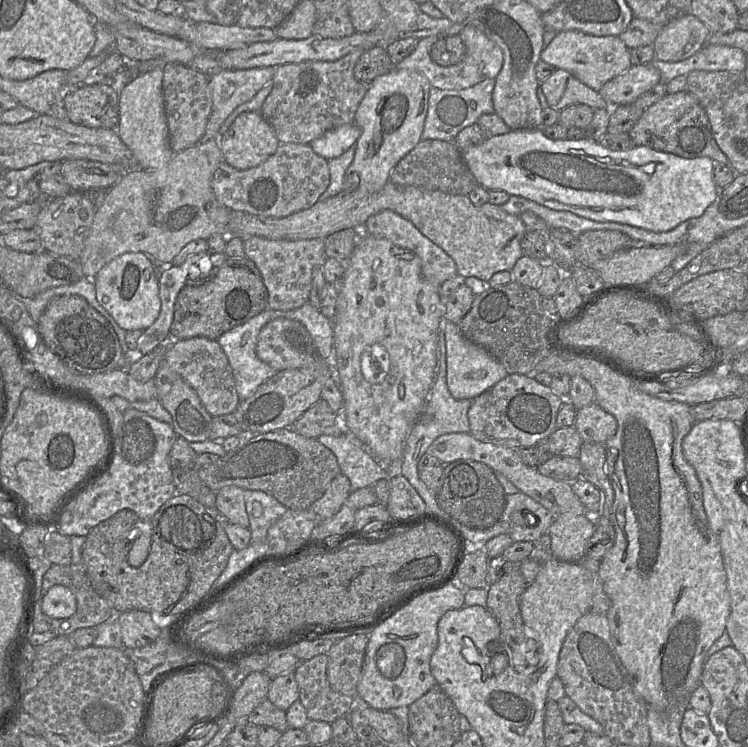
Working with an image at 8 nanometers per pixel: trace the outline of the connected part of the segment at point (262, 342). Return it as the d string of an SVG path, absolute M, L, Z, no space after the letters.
M277 318L262 328L256 354L278 372L307 367L324 360L305 326L286 318Z

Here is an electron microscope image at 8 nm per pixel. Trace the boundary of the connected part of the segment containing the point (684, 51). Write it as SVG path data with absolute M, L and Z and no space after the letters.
M692 13L683 14L662 27L653 43L655 59L676 62L699 51L710 37L710 30Z

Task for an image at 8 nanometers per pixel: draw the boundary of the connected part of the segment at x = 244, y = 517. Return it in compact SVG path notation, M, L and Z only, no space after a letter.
M227 486L216 492L215 507L229 523L248 528L249 518L242 488Z

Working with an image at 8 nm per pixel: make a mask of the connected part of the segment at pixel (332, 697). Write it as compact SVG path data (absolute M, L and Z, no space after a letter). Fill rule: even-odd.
M317 655L300 662L294 674L298 684L299 700L306 709L307 718L333 723L354 709L354 697L331 689L327 679L328 656Z

